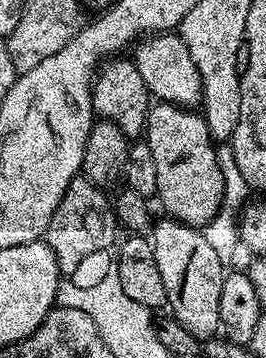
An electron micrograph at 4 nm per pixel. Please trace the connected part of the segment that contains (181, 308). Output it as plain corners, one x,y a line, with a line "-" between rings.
171,217
157,218
150,228
154,261
162,272
162,285
166,285
167,310
182,328
194,338
208,341
220,331
218,301
222,298
222,281
226,264
206,242
203,230
191,227

